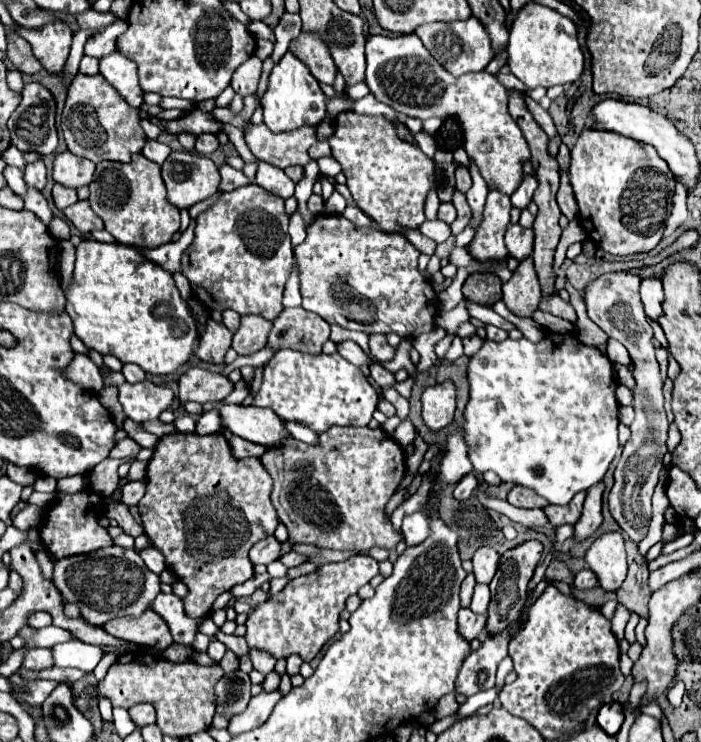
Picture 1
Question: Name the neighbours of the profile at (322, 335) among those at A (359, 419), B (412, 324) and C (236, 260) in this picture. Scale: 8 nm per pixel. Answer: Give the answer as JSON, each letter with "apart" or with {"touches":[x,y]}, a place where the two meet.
{"A":{"touches":[299,351]},"B":{"touches":[317,314]},"C":{"touches":[278,315]}}

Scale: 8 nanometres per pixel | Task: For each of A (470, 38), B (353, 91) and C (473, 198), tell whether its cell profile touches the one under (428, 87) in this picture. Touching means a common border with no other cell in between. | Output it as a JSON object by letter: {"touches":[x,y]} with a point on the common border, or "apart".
{"A":{"touches":[440,62]},"B":{"touches":[367,86]},"C":{"touches":[480,173]}}

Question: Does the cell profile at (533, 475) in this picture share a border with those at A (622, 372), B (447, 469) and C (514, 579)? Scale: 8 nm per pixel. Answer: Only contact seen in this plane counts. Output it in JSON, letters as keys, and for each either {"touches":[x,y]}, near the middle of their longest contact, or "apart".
{"A":{"touches":[614,375]},"B":{"touches":[467,449]},"C":"apart"}

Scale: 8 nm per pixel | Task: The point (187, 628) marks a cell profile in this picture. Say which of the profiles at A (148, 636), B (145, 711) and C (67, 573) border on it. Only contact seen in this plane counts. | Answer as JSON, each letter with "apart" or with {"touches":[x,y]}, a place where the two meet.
{"A":{"touches":[165,623]},"B":"apart","C":{"touches":[154,599]}}

